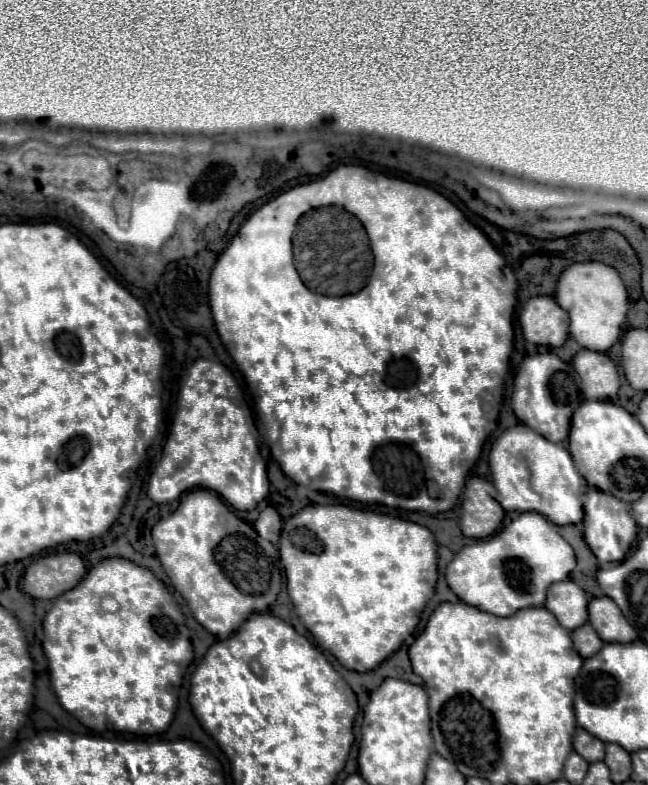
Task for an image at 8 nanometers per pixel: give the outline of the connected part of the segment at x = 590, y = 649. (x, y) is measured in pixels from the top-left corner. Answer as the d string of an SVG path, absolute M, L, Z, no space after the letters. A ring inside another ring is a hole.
M590 623L578 627L572 631L572 641L574 641L574 647L576 651L586 659L586 657L592 657L594 653L598 653L598 649L604 645L602 639L596 635L596 631L592 629Z

